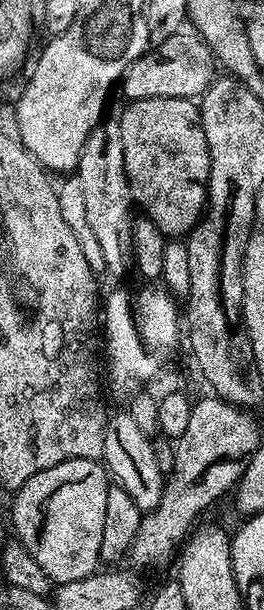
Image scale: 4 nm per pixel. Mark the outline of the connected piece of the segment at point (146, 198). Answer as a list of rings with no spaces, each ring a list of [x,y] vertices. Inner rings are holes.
[[[146,98],[131,101],[127,107],[118,121],[132,199],[165,236],[187,237],[204,215],[208,198],[210,154],[199,107],[182,98]]]

